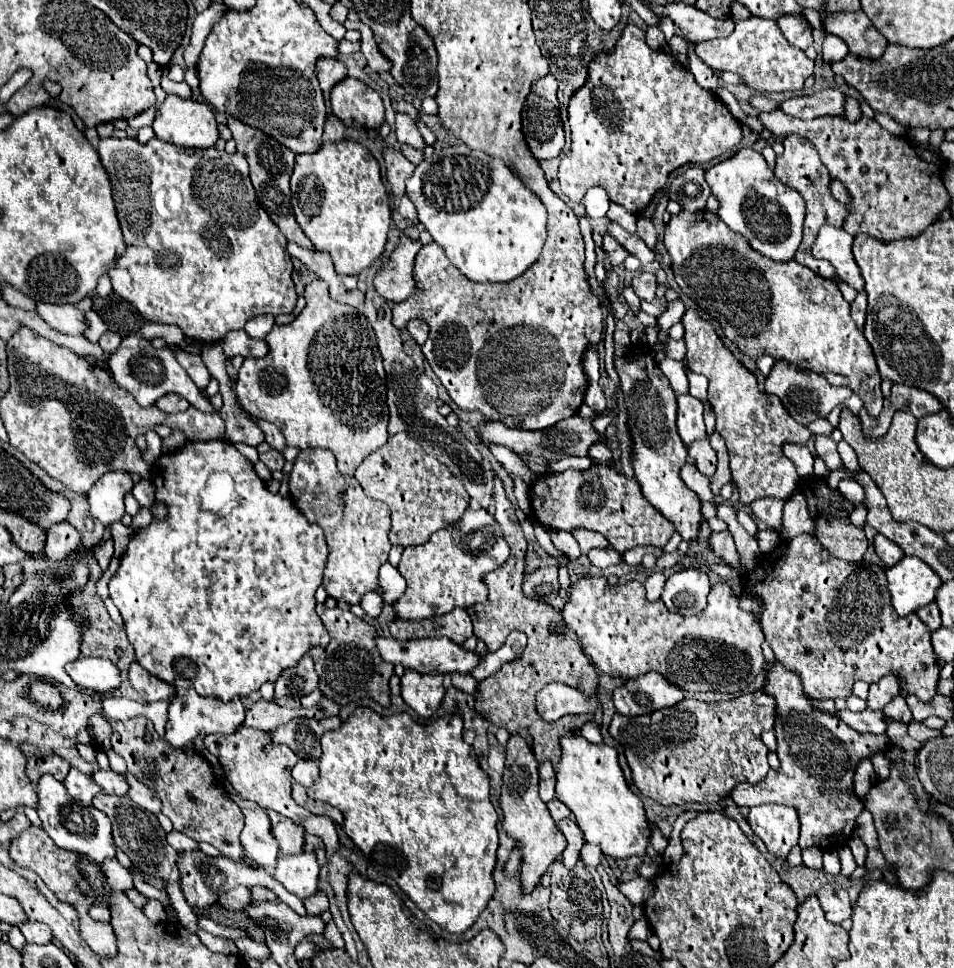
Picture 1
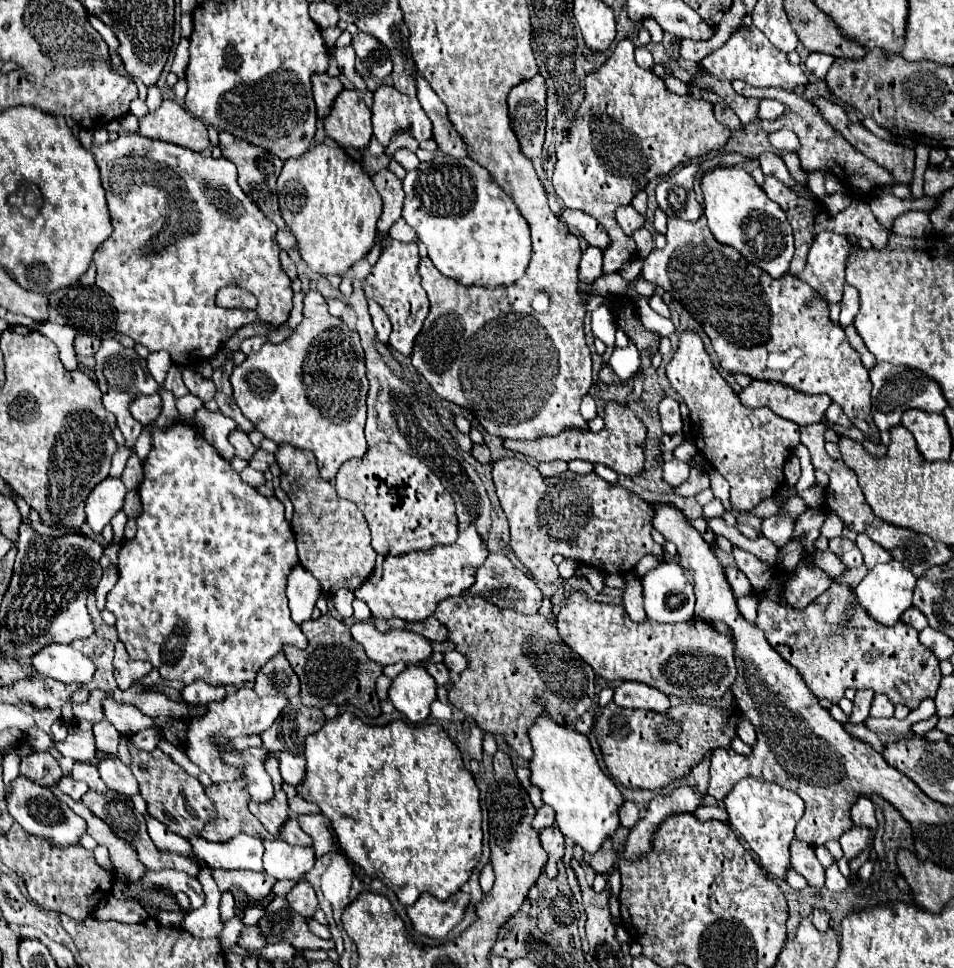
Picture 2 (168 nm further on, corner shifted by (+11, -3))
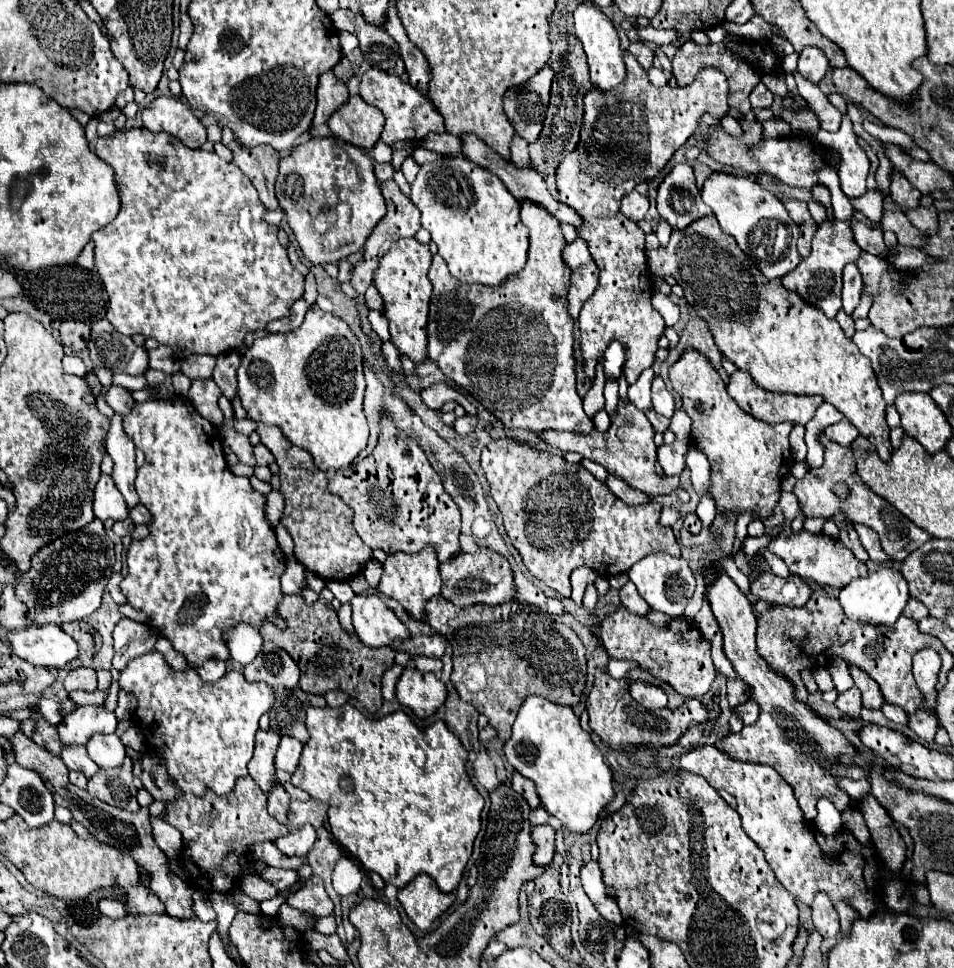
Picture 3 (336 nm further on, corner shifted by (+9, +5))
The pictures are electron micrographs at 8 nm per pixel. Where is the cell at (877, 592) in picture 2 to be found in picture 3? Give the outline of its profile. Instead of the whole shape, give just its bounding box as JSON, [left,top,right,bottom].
[838,568,908,626]

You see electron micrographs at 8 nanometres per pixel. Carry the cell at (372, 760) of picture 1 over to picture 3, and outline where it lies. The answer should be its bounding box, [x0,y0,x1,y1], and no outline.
[292,704,484,932]

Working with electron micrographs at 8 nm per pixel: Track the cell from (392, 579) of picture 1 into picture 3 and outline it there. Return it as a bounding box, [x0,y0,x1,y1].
[326,580,354,604]

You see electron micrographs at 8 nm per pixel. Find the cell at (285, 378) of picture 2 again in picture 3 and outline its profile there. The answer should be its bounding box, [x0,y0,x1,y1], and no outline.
[238,306,368,472]

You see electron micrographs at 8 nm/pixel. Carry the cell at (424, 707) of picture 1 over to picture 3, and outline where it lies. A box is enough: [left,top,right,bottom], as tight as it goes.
[396,666,448,718]

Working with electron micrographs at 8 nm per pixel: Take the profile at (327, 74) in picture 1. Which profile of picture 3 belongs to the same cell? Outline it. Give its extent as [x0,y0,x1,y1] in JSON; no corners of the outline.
[312,72,348,126]

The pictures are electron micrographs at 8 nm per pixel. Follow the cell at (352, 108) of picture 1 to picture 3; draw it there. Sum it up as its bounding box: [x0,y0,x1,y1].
[328,96,384,150]

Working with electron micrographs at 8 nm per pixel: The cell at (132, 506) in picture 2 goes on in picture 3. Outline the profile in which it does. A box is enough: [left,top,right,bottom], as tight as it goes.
[130,504,152,526]

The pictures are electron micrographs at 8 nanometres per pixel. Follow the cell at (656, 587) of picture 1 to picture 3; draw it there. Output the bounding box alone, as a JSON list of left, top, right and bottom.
[620,582,648,616]

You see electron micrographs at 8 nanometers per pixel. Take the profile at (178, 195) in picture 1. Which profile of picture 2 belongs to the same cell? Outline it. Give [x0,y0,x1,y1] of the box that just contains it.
[92,134,292,366]

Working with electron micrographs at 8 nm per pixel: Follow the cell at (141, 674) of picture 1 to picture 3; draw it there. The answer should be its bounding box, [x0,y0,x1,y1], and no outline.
[112,618,156,670]

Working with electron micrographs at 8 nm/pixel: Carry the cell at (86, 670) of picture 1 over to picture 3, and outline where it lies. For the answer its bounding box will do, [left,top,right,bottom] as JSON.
[6,624,78,668]

